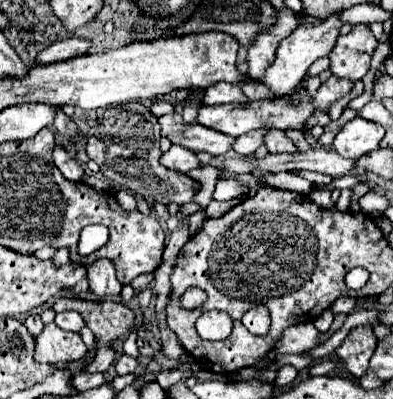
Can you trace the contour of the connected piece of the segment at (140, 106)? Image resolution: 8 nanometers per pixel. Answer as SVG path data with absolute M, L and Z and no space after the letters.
M140 101L120 103L116 109L106 109L98 125L94 125L88 131L86 137L86 151L90 159L94 159L104 177L118 183L124 189L130 189L132 193L150 195L152 203L190 203L198 191L200 183L188 175L182 175L178 171L166 169L160 163L162 151L160 151L160 127L158 119L152 115L148 105Z

